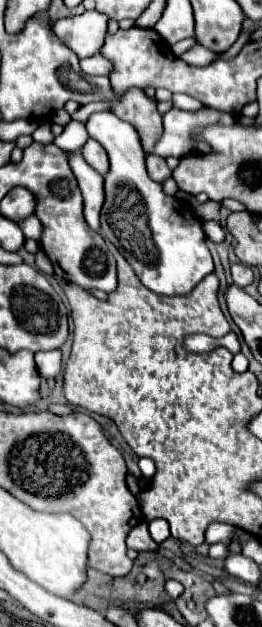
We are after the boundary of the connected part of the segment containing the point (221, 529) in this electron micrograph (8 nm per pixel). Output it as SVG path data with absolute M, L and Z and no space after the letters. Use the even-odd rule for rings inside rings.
M213 522L207 528L205 534L205 542L207 544L215 544L215 542L229 542L235 536L235 528L229 524L221 524L221 522Z

